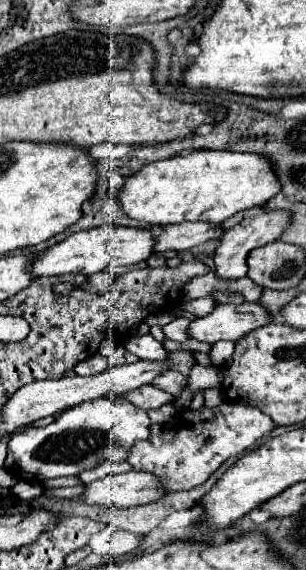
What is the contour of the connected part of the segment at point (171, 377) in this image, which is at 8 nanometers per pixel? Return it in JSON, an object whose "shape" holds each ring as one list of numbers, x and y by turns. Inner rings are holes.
{"shape":[[169,370,169,374,161,374,161,378,157,378,157,382,155,382,157,388,161,388,165,392,171,392,171,394,181,394,185,384,187,384,187,378,177,370],[179,378,181,378,181,386,175,386,175,382]]}

